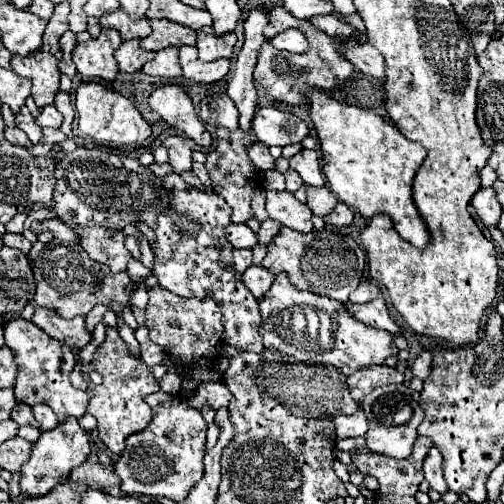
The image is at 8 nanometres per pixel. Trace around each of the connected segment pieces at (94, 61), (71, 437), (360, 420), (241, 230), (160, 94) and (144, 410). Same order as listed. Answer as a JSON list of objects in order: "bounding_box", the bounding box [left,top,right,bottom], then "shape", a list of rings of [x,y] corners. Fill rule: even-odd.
[{"bounding_box":[72,29,122,81],"shape":[[[102,29],[96,39],[78,43],[72,51],[72,61],[82,77],[114,81],[118,75],[118,65],[114,51],[120,47],[122,39],[114,29]]]},{"bounding_box":[20,419,90,497],"shape":[[[66,419],[56,429],[46,431],[34,443],[30,459],[22,465],[20,471],[20,495],[24,497],[42,497],[54,489],[54,485],[64,483],[70,477],[70,471],[86,461],[90,455],[90,439],[88,433],[78,425],[76,419]]]},{"bounding_box":[334,405,368,439],"shape":[[[358,405],[358,411],[354,415],[338,415],[338,417],[334,417],[334,423],[336,423],[336,435],[340,439],[364,435],[366,427],[368,427],[362,405]]]},{"bounding_box":[226,223,258,249],"shape":[[[234,223],[226,227],[226,239],[236,249],[252,249],[258,243],[256,235],[246,225],[234,225]]]},{"bounding_box":[148,85,212,149],"shape":[[[160,85],[148,99],[152,111],[160,115],[170,127],[180,131],[184,137],[192,139],[198,147],[208,149],[212,145],[212,135],[198,117],[192,99],[178,85]]]},{"bounding_box":[88,329,160,455],"shape":[[[106,329],[104,343],[94,351],[94,371],[102,375],[102,383],[94,389],[88,413],[98,421],[100,441],[108,447],[108,451],[120,455],[124,451],[126,437],[148,427],[152,411],[144,397],[158,391],[160,387],[152,375],[152,369],[142,359],[132,359],[128,355],[128,347],[118,335],[118,329]]]}]

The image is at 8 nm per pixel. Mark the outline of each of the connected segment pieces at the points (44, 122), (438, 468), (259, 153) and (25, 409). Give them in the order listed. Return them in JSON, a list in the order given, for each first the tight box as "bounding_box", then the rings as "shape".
[{"bounding_box":[36,105,62,127],"shape":[[[48,105],[48,107],[44,107],[42,109],[42,113],[36,117],[36,123],[40,125],[40,127],[60,127],[62,125],[62,115],[60,115],[60,111],[54,107],[54,105]]]},{"bounding_box":[424,447,448,495],"shape":[[[432,447],[430,453],[428,453],[428,457],[426,457],[426,463],[424,463],[424,479],[440,495],[448,491],[448,485],[446,485],[444,475],[442,475],[442,455],[440,455],[440,451],[436,447]]]},{"bounding_box":[246,143,274,171],"shape":[[[252,143],[250,147],[246,147],[246,153],[254,163],[254,167],[258,167],[260,171],[268,171],[274,167],[274,157],[268,153],[268,149],[262,143]]]},{"bounding_box":[10,403,38,427],"shape":[[[20,403],[20,405],[14,407],[10,419],[14,423],[18,423],[18,425],[34,425],[34,427],[38,427],[38,423],[36,423],[32,411],[30,411],[30,405],[24,405],[24,403]]]}]

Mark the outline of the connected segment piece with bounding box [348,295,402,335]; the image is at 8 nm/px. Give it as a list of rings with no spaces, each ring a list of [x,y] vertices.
[[[378,295],[376,299],[372,299],[370,303],[364,303],[364,305],[348,303],[348,307],[350,307],[352,315],[358,321],[362,321],[362,323],[366,323],[370,327],[376,327],[376,329],[384,329],[384,331],[388,331],[392,335],[402,335],[400,327],[394,323],[394,319],[390,317],[390,313],[386,309],[386,303],[384,303],[382,295]]]

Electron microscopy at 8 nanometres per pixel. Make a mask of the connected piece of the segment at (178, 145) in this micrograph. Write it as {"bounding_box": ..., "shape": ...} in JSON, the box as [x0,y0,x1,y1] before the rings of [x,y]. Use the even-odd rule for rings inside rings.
{"bounding_box":[162,135,192,173],"shape":[[[180,135],[166,137],[162,145],[168,149],[168,163],[172,165],[174,173],[190,171],[190,167],[192,167],[192,149],[190,149],[190,145],[184,137],[180,137]]]}

